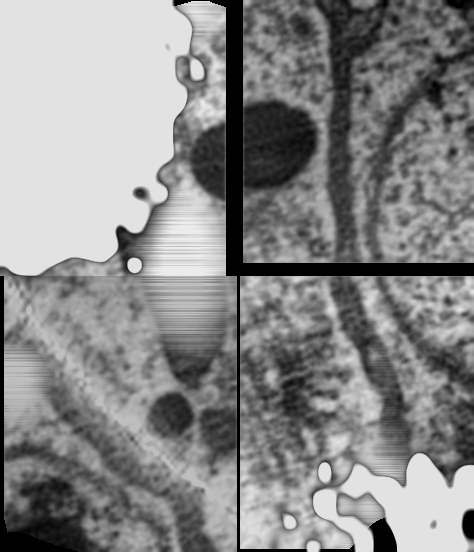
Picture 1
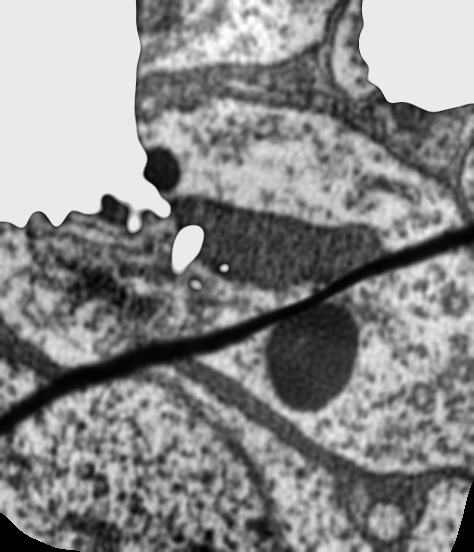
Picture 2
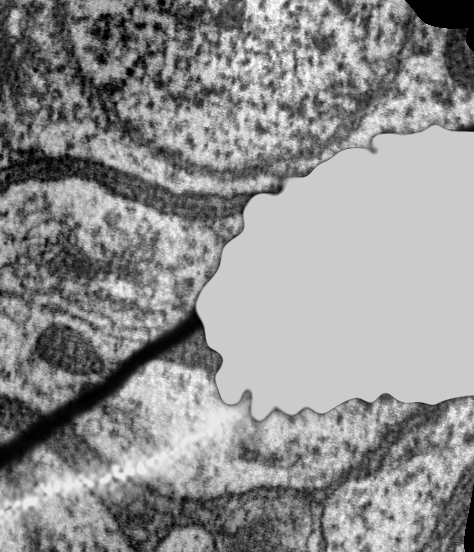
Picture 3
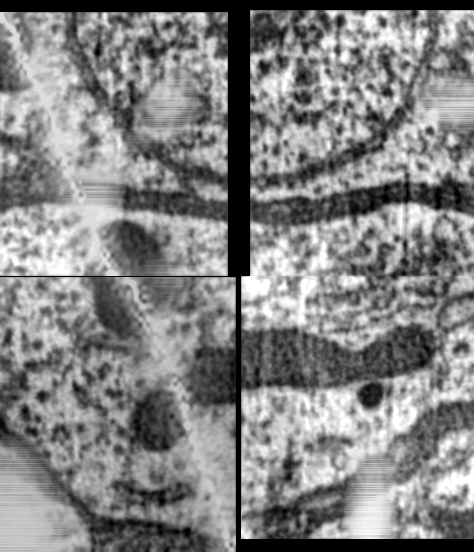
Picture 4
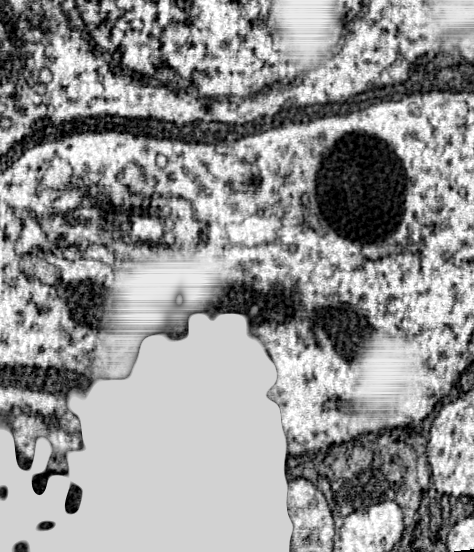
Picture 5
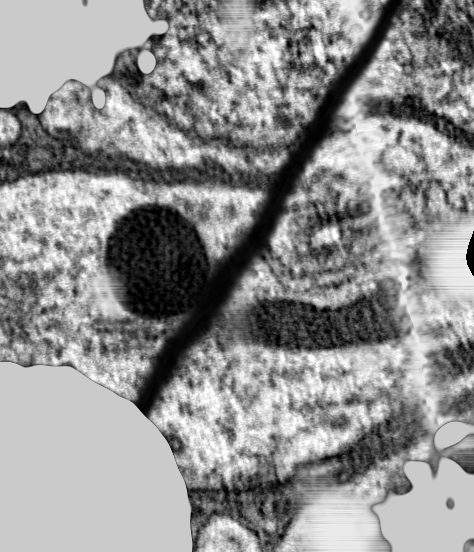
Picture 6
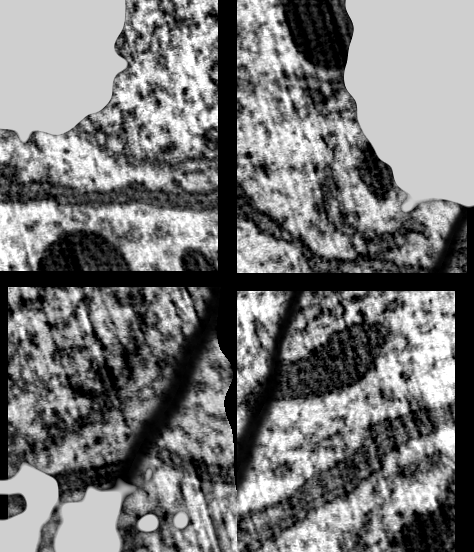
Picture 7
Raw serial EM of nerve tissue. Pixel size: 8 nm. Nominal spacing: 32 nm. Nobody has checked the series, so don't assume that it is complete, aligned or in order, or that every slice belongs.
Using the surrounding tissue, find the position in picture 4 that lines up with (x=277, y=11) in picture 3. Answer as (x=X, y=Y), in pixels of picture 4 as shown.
(x=199, y=26)

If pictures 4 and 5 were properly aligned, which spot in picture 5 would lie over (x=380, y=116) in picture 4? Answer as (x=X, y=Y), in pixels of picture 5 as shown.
(x=112, y=48)

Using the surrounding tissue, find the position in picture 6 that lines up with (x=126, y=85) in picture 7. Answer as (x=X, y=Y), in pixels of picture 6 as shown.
(x=192, y=54)

